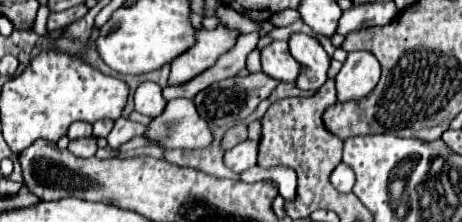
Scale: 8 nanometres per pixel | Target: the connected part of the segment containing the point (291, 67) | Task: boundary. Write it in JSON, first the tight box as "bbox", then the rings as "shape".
{"bbox":[261,40,303,82],"shape":[[[275,40],[261,50],[263,72],[279,82],[295,82],[303,72],[303,66],[289,54],[285,40]]]}

